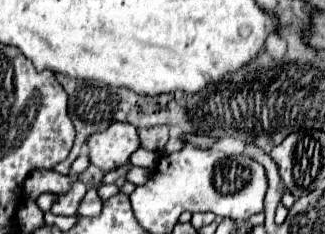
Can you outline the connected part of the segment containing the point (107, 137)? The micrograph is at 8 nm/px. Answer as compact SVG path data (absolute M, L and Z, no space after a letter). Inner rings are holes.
M115 122L107 130L91 134L87 148L91 164L103 172L109 172L121 164L127 164L129 156L139 148L137 128L125 122Z

